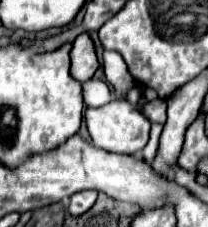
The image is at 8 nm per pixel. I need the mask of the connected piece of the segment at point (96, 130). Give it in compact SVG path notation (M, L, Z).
M113 99L103 107L87 107L85 109L85 121L87 121L87 131L91 135L91 141L95 147L111 151L111 153L139 153L147 141L149 141L149 119L143 117L131 103L123 99Z

